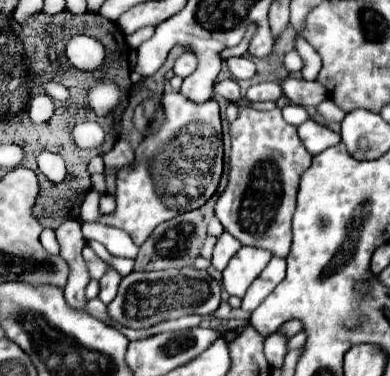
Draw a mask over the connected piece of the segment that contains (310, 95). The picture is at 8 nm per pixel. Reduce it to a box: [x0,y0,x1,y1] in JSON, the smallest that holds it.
[281,79,327,105]

